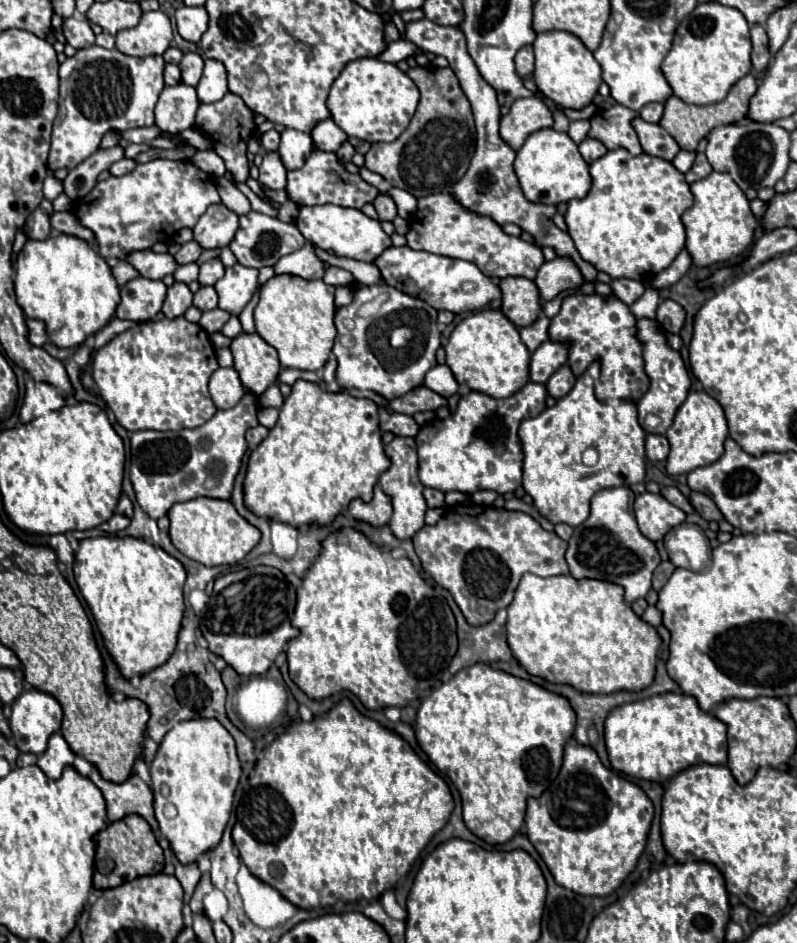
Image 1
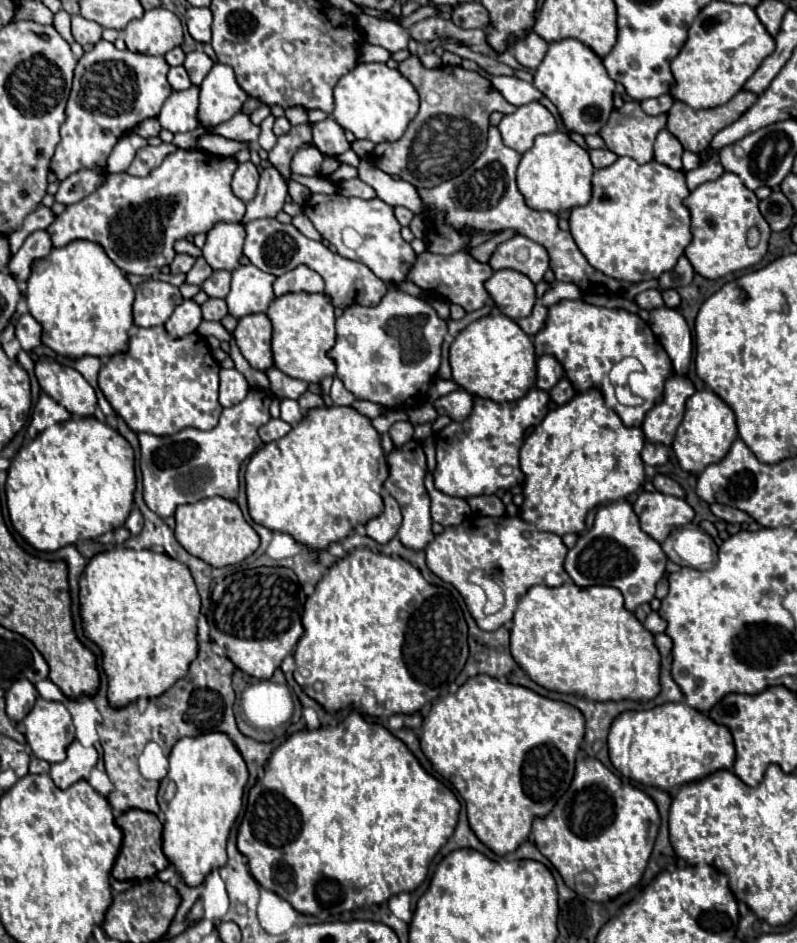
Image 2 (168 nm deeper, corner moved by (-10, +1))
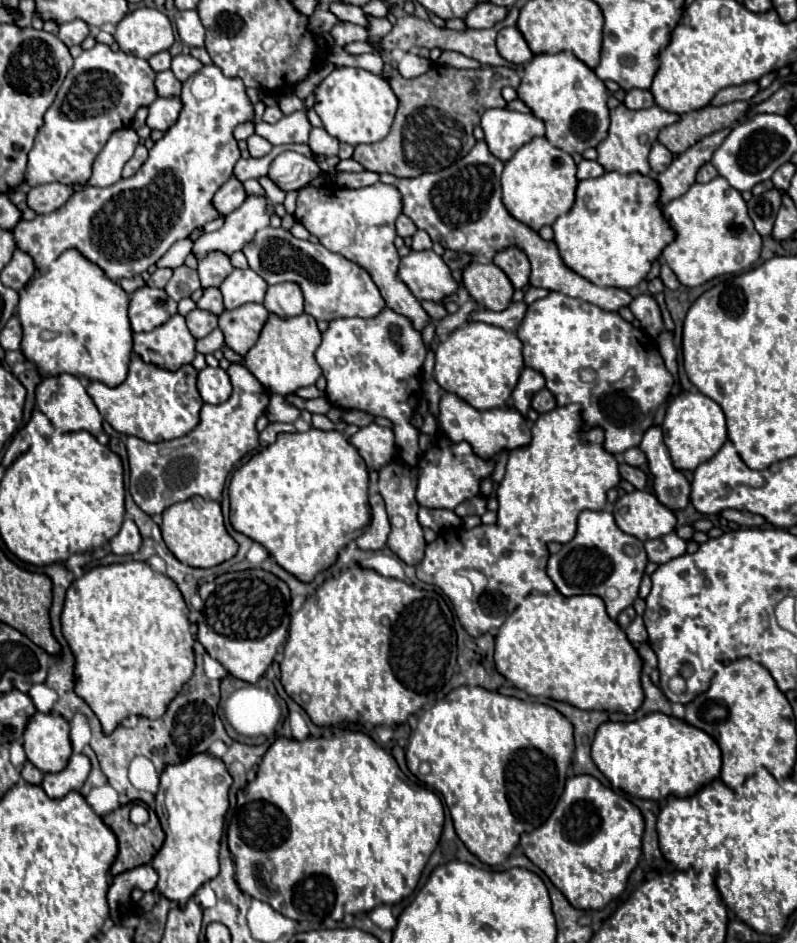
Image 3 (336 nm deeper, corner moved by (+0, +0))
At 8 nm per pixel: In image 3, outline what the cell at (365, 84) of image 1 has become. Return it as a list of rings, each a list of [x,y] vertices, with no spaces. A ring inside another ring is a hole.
[[[335,68],[319,86],[315,98],[315,112],[319,114],[325,130],[339,142],[351,146],[373,144],[389,134],[393,116],[397,112],[397,96],[389,84],[363,68]]]

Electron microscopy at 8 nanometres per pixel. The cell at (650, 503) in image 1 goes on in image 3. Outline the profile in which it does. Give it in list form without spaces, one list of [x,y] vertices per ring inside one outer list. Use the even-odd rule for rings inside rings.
[[[639,490],[621,496],[613,506],[613,516],[625,534],[643,542],[669,534],[677,524],[673,510],[663,506],[655,494]]]

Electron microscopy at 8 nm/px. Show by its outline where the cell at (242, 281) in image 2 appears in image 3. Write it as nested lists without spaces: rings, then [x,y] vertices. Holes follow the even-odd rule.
[[[251,268],[247,270],[233,270],[219,286],[221,294],[223,294],[223,304],[225,310],[233,310],[237,306],[243,306],[247,302],[263,302],[265,290],[267,290],[267,282],[255,274]]]

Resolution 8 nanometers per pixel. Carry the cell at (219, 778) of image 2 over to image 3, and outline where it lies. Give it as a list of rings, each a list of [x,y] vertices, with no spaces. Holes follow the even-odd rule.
[[[207,752],[191,756],[189,760],[183,760],[181,764],[167,764],[165,770],[161,772],[161,784],[155,795],[155,812],[165,830],[165,842],[163,842],[161,850],[157,852],[157,856],[151,860],[151,866],[159,874],[157,890],[181,906],[195,894],[195,890],[201,884],[209,882],[211,878],[215,878],[219,874],[217,856],[219,856],[219,842],[223,836],[223,822],[225,822],[223,818],[229,808],[227,794],[229,794],[231,784],[233,784],[233,778],[229,776],[223,760],[215,758]]]

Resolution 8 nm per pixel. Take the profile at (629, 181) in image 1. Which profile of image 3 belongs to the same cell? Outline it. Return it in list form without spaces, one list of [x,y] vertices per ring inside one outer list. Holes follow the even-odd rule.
[[[605,172],[599,178],[581,180],[577,186],[577,198],[573,208],[559,216],[553,224],[555,242],[559,246],[563,262],[589,282],[597,286],[615,286],[615,288],[633,288],[637,286],[651,270],[653,262],[661,258],[661,252],[667,244],[675,240],[675,230],[663,214],[661,202],[657,200],[657,180],[643,176],[639,172]]]

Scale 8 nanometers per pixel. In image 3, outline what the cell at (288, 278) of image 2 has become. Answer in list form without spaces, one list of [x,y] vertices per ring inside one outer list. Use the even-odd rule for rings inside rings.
[[[281,282],[281,284],[269,286],[263,306],[269,312],[283,316],[283,318],[297,316],[303,312],[301,288],[297,288],[297,284],[293,284],[293,282]]]

